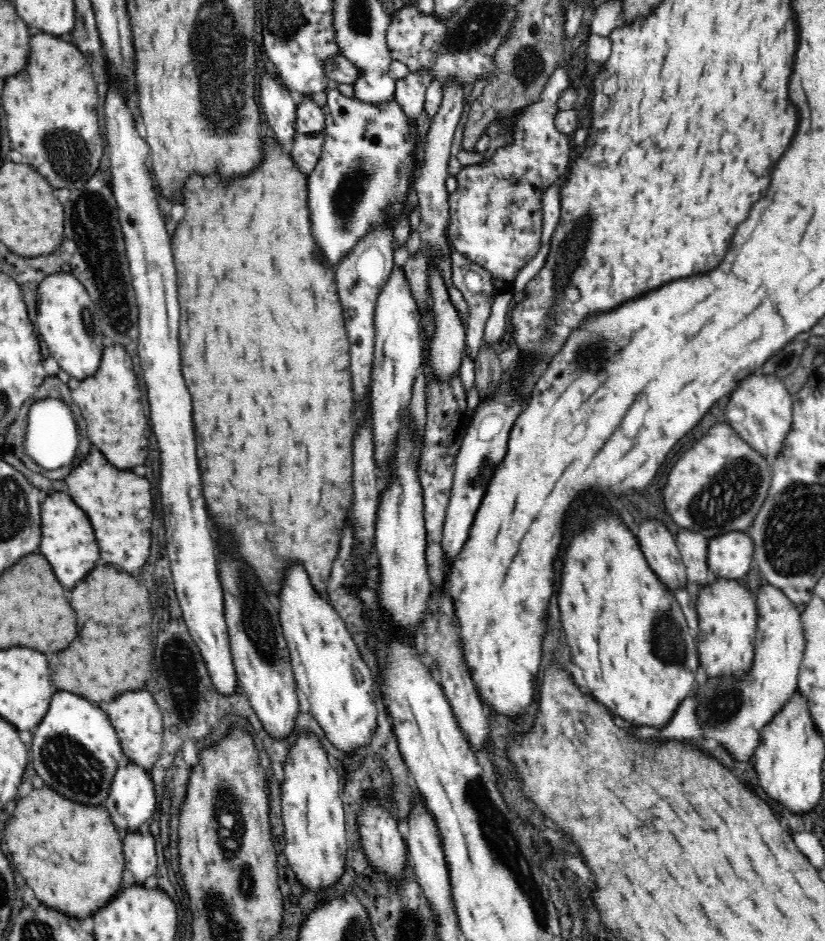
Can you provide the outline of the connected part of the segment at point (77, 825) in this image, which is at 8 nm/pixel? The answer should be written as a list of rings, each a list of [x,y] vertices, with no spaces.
[[[44,786],[44,788],[34,788],[28,796],[20,798],[20,802],[16,804],[16,810],[14,810],[12,818],[6,822],[6,846],[8,846],[8,850],[10,850],[10,862],[14,862],[14,864],[20,868],[20,872],[22,872],[22,876],[26,878],[28,886],[36,892],[36,898],[38,898],[42,904],[46,904],[46,906],[50,906],[50,908],[56,908],[56,910],[60,910],[60,912],[64,912],[64,914],[76,916],[76,918],[80,918],[80,920],[86,918],[90,912],[96,912],[98,908],[102,908],[102,906],[122,888],[122,872],[124,872],[122,840],[120,840],[118,828],[116,828],[116,825],[112,822],[110,813],[106,812],[102,806],[82,806],[82,804],[76,804],[76,802],[64,798],[64,796],[58,796],[58,794],[52,792],[52,788],[48,788],[48,786]]]

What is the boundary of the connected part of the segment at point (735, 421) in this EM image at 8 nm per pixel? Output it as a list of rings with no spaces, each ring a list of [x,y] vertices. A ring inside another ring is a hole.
[[[754,376],[739,380],[737,387],[725,399],[725,417],[742,439],[760,451],[760,455],[772,463],[775,456],[784,448],[784,440],[791,432],[792,397],[783,380],[776,376]]]

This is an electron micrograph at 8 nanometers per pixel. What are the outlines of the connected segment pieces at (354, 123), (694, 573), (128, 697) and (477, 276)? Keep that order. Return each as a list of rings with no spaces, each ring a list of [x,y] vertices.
[[[337,88],[327,93],[330,114],[325,118],[326,138],[324,138],[320,160],[307,176],[308,202],[306,203],[310,209],[310,225],[312,225],[314,241],[324,261],[335,270],[340,259],[348,254],[358,240],[366,236],[370,227],[384,223],[384,225],[390,225],[393,230],[396,220],[402,216],[401,212],[405,211],[405,216],[408,218],[410,211],[414,209],[414,207],[406,207],[403,210],[412,170],[414,170],[412,158],[418,132],[416,122],[409,122],[409,118],[396,100],[369,104],[354,99],[354,96],[346,98]]]
[[[681,529],[676,536],[676,542],[688,580],[699,585],[706,583],[709,571],[707,563],[709,538],[688,529]]]
[[[148,690],[124,692],[116,700],[102,702],[100,708],[108,713],[108,718],[116,729],[122,750],[128,760],[150,772],[156,760],[159,759],[164,734],[164,715],[152,694]]]
[[[452,245],[449,247],[451,248],[452,281],[460,289],[469,307],[465,350],[469,354],[473,370],[497,290],[493,285],[491,274],[483,266],[470,262]]]

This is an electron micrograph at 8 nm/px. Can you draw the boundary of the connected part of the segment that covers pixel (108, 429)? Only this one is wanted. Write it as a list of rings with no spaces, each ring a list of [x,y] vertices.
[[[121,344],[106,346],[103,352],[102,362],[94,376],[82,380],[80,386],[72,390],[72,396],[88,422],[88,438],[104,452],[110,464],[120,470],[130,470],[138,464],[144,464],[148,454],[150,432],[144,404],[140,402],[140,384],[134,375],[132,358]]]

